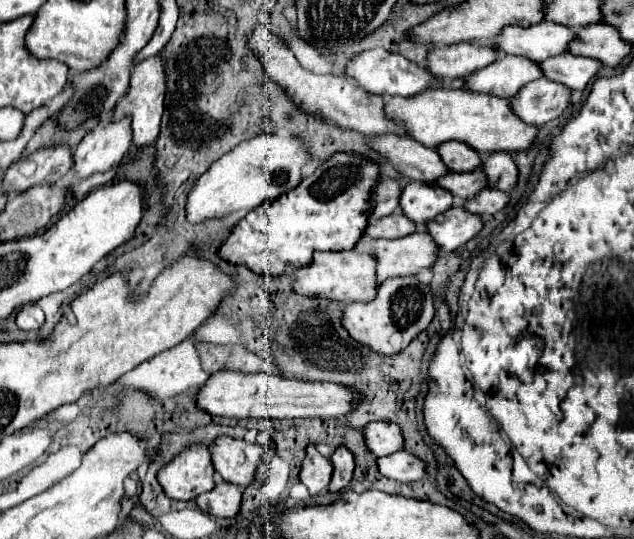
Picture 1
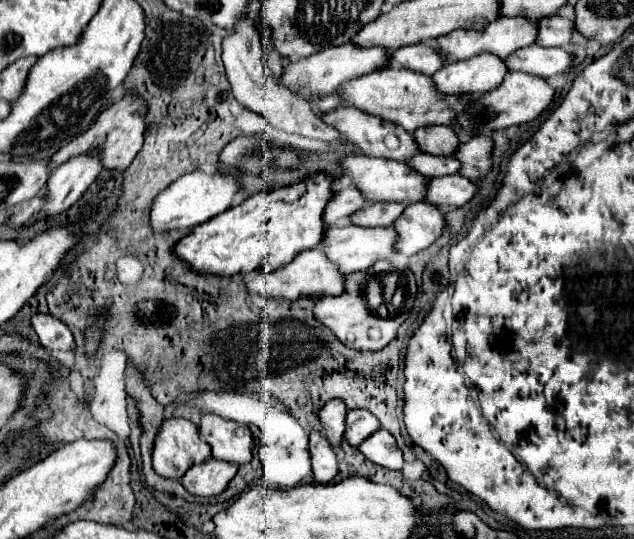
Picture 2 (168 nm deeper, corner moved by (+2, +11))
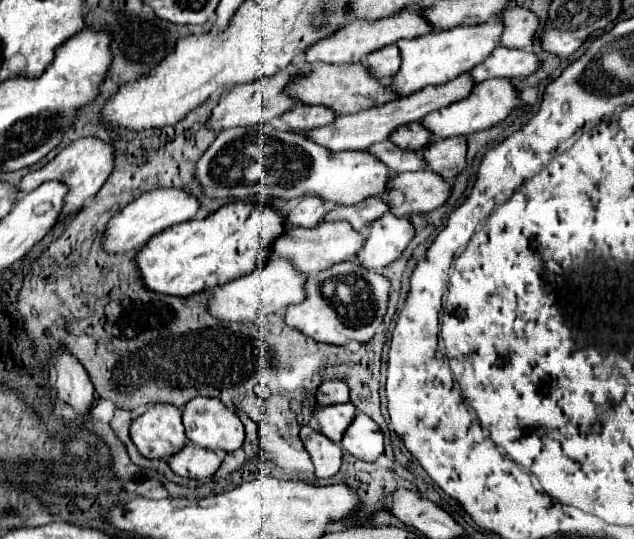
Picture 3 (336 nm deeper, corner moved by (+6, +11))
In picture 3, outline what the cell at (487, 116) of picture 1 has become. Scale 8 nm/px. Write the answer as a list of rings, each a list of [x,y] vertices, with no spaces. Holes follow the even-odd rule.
[[[312,65],[308,73],[298,75],[294,81],[290,81],[284,93],[298,103],[322,105],[332,109],[336,115],[350,115],[390,101],[388,93],[384,93],[384,89],[380,91],[380,85],[384,85],[384,81],[370,77],[364,65]]]

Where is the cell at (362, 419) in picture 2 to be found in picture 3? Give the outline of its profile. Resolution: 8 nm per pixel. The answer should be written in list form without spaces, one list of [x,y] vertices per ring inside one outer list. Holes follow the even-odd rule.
[[[342,403],[342,405],[316,405],[316,409],[312,411],[314,419],[320,425],[320,431],[330,437],[332,441],[336,441],[336,445],[340,445],[340,437],[344,433],[344,429],[350,425],[352,415],[356,415],[356,407],[352,403]]]

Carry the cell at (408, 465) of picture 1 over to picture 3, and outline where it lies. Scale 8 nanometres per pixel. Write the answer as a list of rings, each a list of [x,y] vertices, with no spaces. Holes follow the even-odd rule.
[[[356,413],[342,437],[342,449],[362,461],[374,461],[384,453],[384,437],[380,427],[364,413]]]

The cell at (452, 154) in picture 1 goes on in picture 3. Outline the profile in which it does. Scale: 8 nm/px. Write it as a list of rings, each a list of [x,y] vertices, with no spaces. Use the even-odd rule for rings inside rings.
[[[412,123],[412,125],[402,125],[398,127],[390,141],[394,145],[398,145],[400,149],[408,149],[408,151],[420,151],[424,145],[428,145],[432,133],[428,133],[420,123]]]

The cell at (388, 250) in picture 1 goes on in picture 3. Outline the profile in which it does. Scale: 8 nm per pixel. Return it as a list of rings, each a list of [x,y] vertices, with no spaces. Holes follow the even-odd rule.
[[[324,221],[312,229],[296,229],[290,227],[286,229],[280,237],[274,239],[272,243],[272,255],[288,259],[296,271],[304,275],[320,273],[340,261],[350,261],[356,257],[356,249],[364,245],[364,237],[356,233],[346,221]]]

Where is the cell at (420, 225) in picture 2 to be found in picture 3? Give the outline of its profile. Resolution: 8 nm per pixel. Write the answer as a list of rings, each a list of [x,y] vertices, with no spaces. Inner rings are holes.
[[[384,213],[370,225],[370,235],[358,251],[358,263],[368,271],[380,271],[384,265],[396,261],[414,237],[414,227],[406,217]]]

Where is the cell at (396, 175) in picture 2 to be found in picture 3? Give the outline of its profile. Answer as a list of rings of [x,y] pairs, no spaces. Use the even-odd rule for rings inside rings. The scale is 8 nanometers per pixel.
[[[270,123],[218,133],[194,171],[204,195],[212,199],[250,199],[258,195],[290,201],[312,193],[340,205],[356,205],[366,197],[378,197],[384,193],[388,177],[392,177],[392,171],[368,151],[334,153],[300,133],[282,131]]]

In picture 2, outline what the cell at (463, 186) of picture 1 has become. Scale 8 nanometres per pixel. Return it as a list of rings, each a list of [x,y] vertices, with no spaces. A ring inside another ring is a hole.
[[[420,153],[420,157],[414,157],[408,165],[416,169],[418,173],[424,173],[424,177],[442,177],[442,175],[454,175],[460,169],[460,161],[456,157],[436,157],[436,155],[426,155]]]

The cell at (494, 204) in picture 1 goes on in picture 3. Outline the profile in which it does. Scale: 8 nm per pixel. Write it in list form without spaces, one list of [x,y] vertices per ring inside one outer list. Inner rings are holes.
[[[412,171],[412,173],[394,173],[386,185],[386,189],[400,189],[406,195],[406,213],[402,215],[410,215],[410,213],[430,213],[436,207],[440,207],[442,203],[446,203],[448,195],[450,195],[450,183],[446,183],[442,177],[436,177],[436,173],[428,173],[428,171]]]

